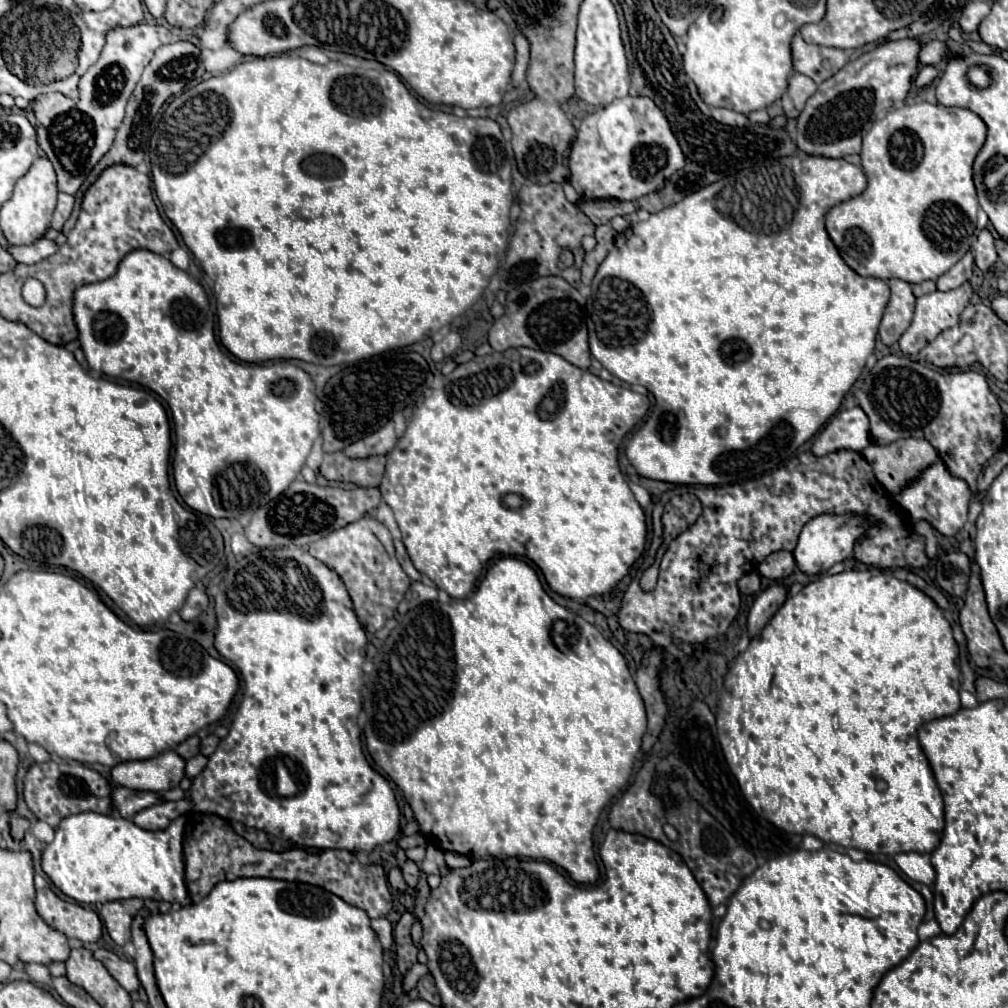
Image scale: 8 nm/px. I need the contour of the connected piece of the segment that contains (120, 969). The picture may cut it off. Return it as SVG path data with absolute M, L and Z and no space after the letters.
M94 946L94 956L104 962L104 966L108 968L108 972L118 980L118 984L126 990L126 992L136 992L140 988L140 980L136 974L136 966L134 962L122 960L118 958L114 952L108 952L104 948L96 948Z

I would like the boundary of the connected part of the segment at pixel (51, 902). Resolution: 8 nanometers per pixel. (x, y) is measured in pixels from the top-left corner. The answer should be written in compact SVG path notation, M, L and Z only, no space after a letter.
M50 888L36 890L36 910L42 920L54 930L76 938L84 944L94 944L102 936L102 922L98 914L80 904L58 898Z

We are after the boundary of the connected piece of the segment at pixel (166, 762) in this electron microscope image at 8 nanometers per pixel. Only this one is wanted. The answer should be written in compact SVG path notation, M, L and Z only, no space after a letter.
M168 750L150 760L122 762L112 768L112 782L132 788L132 790L150 790L166 792L176 788L184 778L186 760L174 750Z

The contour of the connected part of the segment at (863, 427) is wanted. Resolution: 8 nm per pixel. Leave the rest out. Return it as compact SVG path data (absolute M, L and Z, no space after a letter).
M854 406L834 414L828 424L818 432L812 454L826 456L838 450L862 452L870 444L870 426L862 408Z

